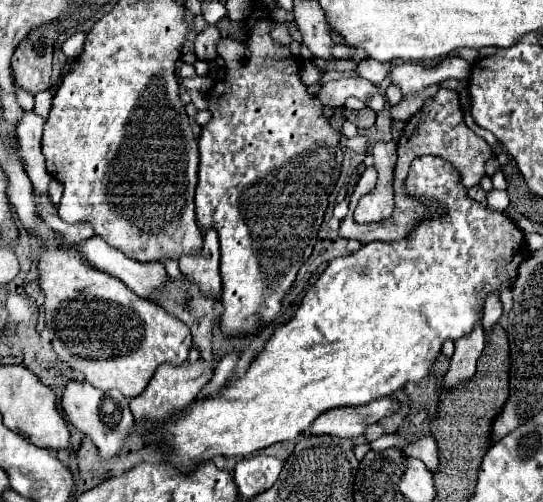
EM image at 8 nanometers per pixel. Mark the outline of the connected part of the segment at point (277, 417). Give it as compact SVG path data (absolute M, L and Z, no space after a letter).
M433 155L417 157L411 163L411 171L409 171L409 177L407 177L407 189L409 189L409 193L415 193L415 197L419 201L427 203L427 205L441 203L441 207L445 209L445 215L439 217L439 219L423 221L421 225L415 227L415 231L409 237L405 237L401 241L393 241L393 243L373 241L369 245L363 245L357 253L353 253L349 257L333 259L329 263L329 267L323 271L323 275L315 281L315 285L307 291L307 295L303 297L303 301L301 301L299 309L295 311L293 319L289 323L285 323L283 327L275 329L275 333L269 337L267 345L263 347L263 351L253 359L253 363L245 371L245 375L237 377L235 383L229 383L229 385L221 387L215 395L199 399L199 401L193 401L189 405L189 411L183 411L183 413L175 415L173 419L165 421L161 427L157 427L151 433L143 435L143 441L147 445L159 445L163 449L165 461L171 467L175 467L181 473L191 473L191 471L197 469L197 465L201 465L205 461L211 461L217 455L223 455L223 457L247 457L247 455L251 455L255 451L261 451L261 449L269 447L269 445L295 439L299 433L307 431L309 425L321 413L325 413L329 409L345 407L345 405L365 405L369 401L375 401L375 399L381 399L381 397L387 397L387 395L395 393L397 389L401 389L409 381L421 381L423 377L427 377L431 367L433 367L433 363L435 363L435 359L437 359L437 355L441 353L443 341L445 339L453 339L455 341L455 339L471 333L473 323L475 323L479 311L483 309L483 301L485 301L487 293L493 293L493 291L499 293L503 287L511 287L513 285L513 279L517 277L517 269L519 269L521 261L527 257L527 249L525 249L523 233L517 229L517 225L505 213L491 211L489 207L483 207L481 203L469 199L467 197L467 189L461 187L461 183L459 183L457 171L447 161L443 161L441 157L433 157Z

